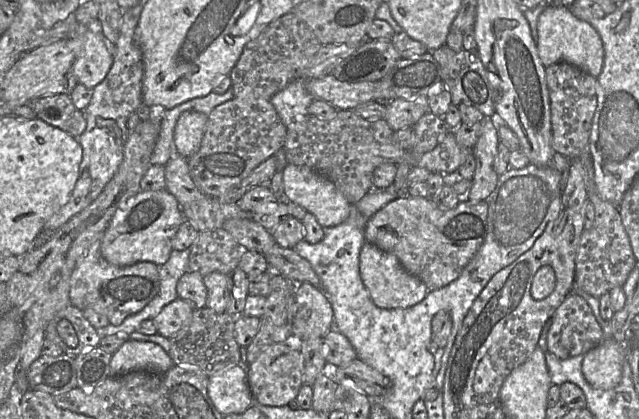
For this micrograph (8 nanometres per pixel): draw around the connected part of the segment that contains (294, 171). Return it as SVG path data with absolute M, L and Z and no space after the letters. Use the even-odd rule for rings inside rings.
M287 164L282 171L284 198L312 213L323 228L335 227L343 223L350 215L351 204L328 178L304 167Z

